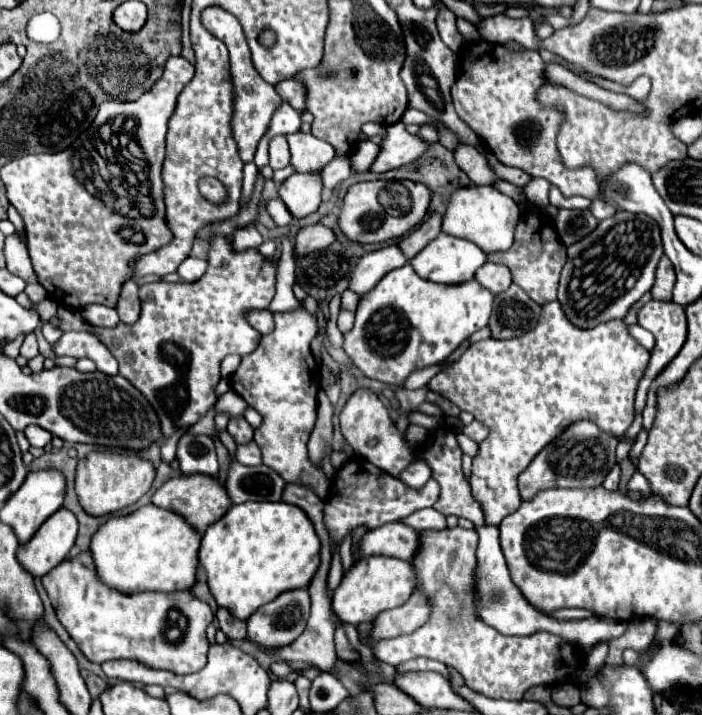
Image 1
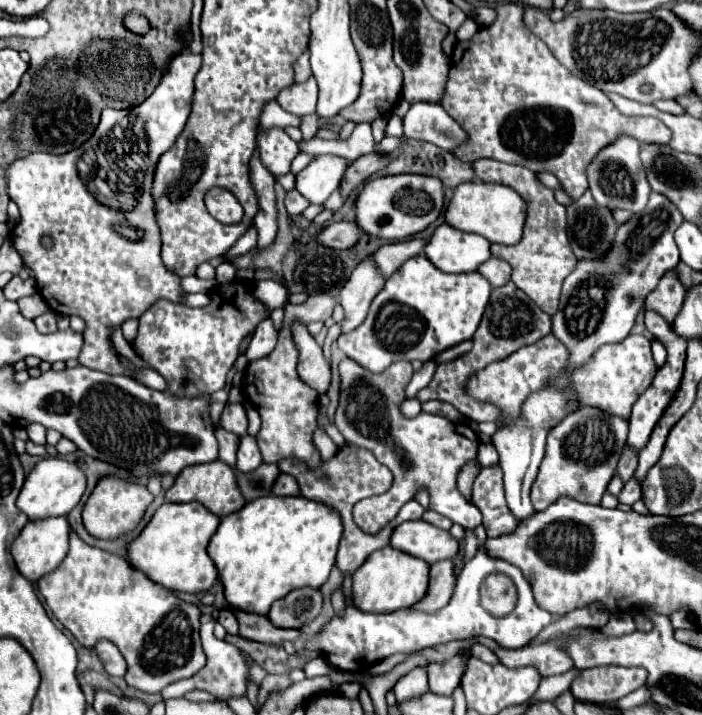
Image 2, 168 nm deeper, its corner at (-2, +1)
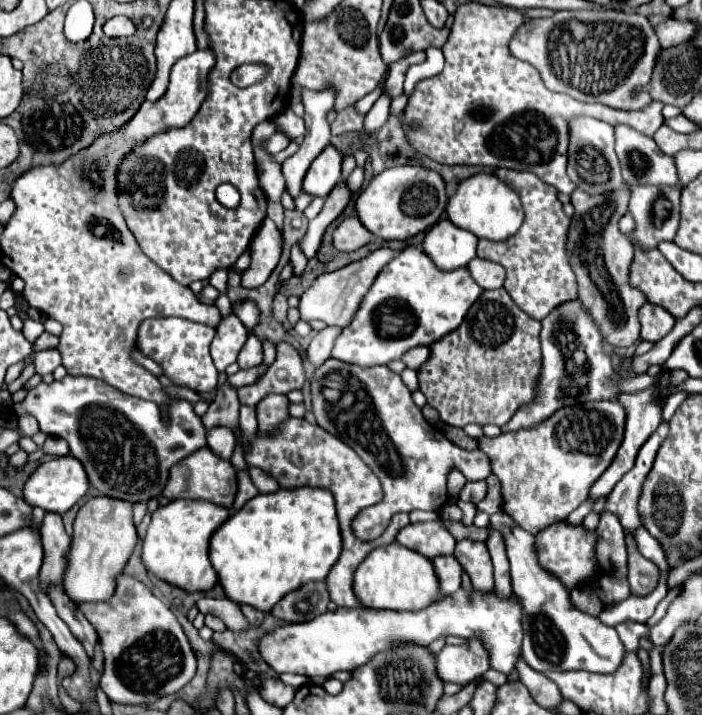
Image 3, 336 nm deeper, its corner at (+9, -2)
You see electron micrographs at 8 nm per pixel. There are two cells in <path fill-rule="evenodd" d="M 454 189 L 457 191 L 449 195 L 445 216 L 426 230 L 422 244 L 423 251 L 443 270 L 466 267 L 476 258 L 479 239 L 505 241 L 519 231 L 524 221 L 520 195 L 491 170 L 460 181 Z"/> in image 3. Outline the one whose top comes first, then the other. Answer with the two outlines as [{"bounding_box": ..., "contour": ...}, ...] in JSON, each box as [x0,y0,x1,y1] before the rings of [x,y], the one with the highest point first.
[{"bounding_box":[445,172,524,241],"contour":[[[495,172],[476,173],[472,177],[460,181],[455,185],[451,195],[449,195],[445,217],[451,220],[454,225],[470,231],[478,239],[488,239],[488,241],[505,241],[512,237],[524,221],[524,209],[520,201],[520,195],[516,193],[508,182],[501,180]]]},{"bounding_box":[422,217,477,269],"contour":[[[448,217],[440,218],[426,232],[422,248],[437,267],[460,269],[476,258],[477,236],[457,227]]]}]

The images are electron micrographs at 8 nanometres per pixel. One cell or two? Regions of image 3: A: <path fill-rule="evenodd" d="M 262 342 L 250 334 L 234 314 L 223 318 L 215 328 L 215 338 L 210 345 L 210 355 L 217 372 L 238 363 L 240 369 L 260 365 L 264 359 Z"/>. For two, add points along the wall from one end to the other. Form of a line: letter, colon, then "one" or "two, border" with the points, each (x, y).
A: two, border (250, 334), (242, 345), (236, 362)

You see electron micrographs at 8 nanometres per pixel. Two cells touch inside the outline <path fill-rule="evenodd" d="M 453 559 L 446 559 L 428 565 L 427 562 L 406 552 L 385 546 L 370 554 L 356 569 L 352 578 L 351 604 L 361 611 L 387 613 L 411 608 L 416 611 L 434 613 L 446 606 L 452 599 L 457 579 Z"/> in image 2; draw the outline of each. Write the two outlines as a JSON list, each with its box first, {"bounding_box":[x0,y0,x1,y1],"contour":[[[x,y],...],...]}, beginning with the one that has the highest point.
[{"bounding_box":[351,546,430,613],"contour":[[[385,546],[370,554],[356,569],[352,578],[351,604],[361,611],[387,613],[411,608],[426,595],[429,586],[430,565],[420,558]]]},{"bounding_box":[411,559,457,613],"contour":[[[446,559],[431,564],[426,595],[424,595],[422,600],[413,604],[411,609],[434,613],[444,608],[446,603],[452,599],[457,585],[457,579],[454,576],[454,566],[453,559]]]}]

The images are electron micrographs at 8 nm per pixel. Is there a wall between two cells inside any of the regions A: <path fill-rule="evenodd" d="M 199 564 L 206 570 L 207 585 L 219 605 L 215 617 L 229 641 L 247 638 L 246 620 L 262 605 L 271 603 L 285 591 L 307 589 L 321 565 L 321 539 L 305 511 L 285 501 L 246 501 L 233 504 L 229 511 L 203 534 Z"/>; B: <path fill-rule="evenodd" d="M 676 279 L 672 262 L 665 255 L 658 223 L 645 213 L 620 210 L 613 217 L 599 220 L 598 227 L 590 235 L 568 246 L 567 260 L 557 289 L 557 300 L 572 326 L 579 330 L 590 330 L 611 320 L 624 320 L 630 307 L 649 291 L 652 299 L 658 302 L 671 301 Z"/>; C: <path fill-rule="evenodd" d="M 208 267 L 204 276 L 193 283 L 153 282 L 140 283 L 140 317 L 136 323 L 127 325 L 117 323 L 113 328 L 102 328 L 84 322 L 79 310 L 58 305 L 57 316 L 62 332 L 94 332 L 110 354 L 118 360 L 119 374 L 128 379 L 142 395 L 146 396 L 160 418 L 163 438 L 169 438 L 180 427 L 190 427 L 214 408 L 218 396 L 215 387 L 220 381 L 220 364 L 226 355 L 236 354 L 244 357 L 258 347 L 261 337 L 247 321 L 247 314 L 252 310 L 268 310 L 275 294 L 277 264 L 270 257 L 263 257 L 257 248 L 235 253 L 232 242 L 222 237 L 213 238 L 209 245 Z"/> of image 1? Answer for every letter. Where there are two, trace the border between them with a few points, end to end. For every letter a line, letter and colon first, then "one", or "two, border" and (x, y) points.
A: two, border (220, 607), (226, 608), (244, 622)
B: two, border (664, 254), (657, 263), (651, 290)
C: one

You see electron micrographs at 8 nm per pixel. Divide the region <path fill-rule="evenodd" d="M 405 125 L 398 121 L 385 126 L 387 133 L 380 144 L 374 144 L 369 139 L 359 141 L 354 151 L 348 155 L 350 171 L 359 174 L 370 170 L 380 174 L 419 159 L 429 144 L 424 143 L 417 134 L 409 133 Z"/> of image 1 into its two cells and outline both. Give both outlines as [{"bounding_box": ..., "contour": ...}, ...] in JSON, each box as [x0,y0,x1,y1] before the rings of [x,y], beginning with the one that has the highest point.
[{"bounding_box":[369,121,428,173],"contour":[[[402,121],[385,126],[386,136],[380,143],[380,150],[369,170],[372,173],[384,173],[390,169],[398,169],[407,163],[414,162],[426,152],[428,143],[424,143],[417,134],[411,134],[405,129]]]},{"bounding_box":[348,140,380,174],"contour":[[[371,140],[359,141],[354,151],[348,155],[350,168],[354,174],[369,171],[370,165],[374,163],[376,155],[380,150],[380,144],[374,144]]]}]

